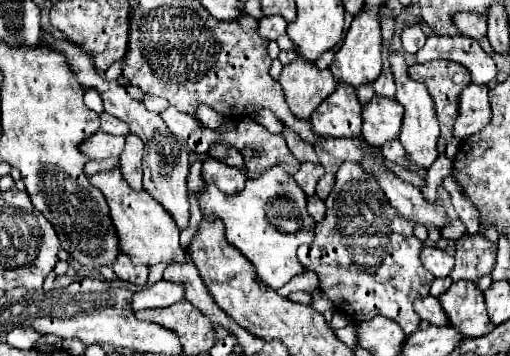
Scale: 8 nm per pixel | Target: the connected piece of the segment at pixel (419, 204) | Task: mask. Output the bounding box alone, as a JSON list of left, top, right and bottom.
[362,158,446,228]

